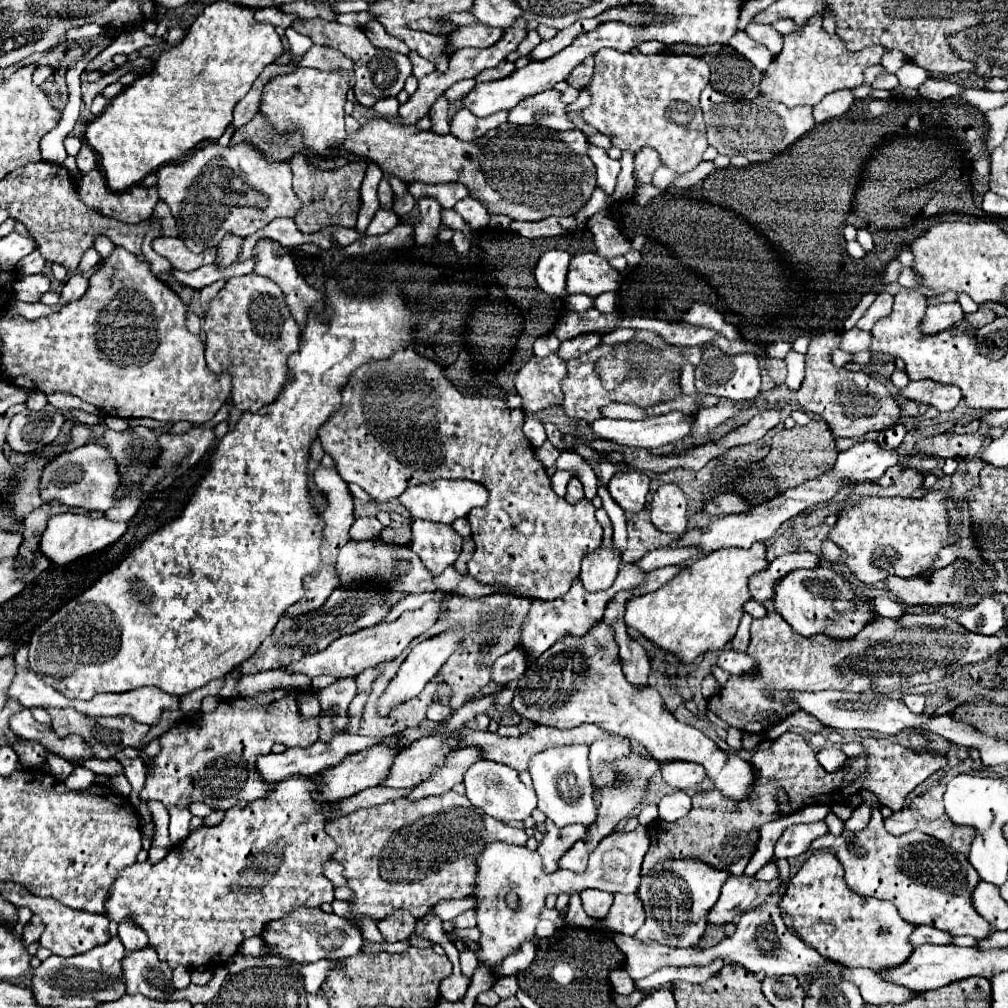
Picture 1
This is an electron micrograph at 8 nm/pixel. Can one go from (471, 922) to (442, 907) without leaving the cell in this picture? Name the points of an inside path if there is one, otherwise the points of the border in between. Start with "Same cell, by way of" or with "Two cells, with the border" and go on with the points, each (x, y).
Two cells, with the border (452, 921), (455, 918), (457, 918), (457, 916), (463, 914), (463, 912), (466, 912), (470, 909), (476, 909)

